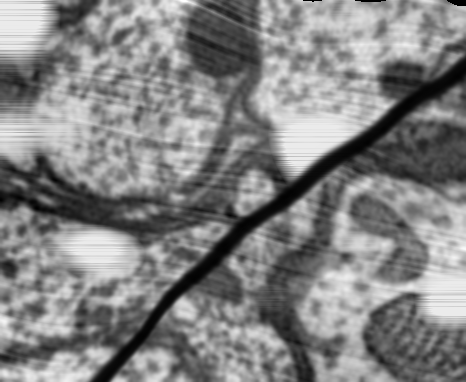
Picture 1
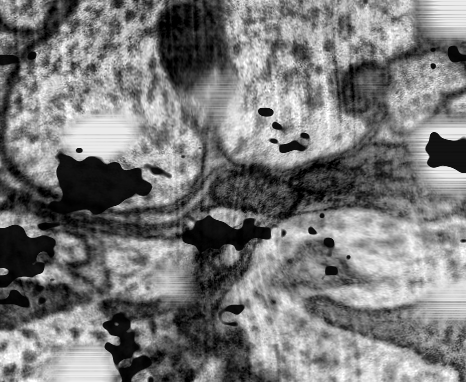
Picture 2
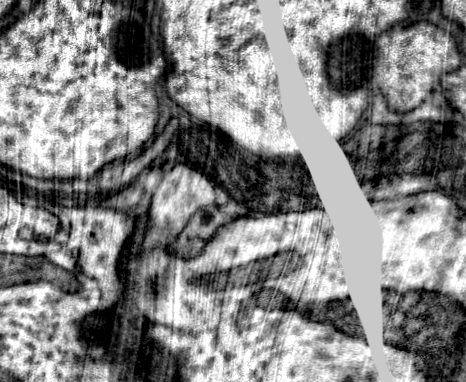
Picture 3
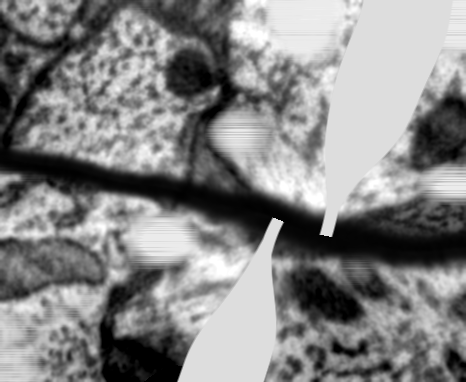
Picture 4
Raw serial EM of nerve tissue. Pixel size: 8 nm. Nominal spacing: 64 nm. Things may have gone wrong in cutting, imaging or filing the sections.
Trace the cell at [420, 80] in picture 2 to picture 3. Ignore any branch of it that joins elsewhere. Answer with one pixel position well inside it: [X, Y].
[411, 59]

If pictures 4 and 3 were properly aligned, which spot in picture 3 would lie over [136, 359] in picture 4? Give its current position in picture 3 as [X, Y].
[104, 366]

